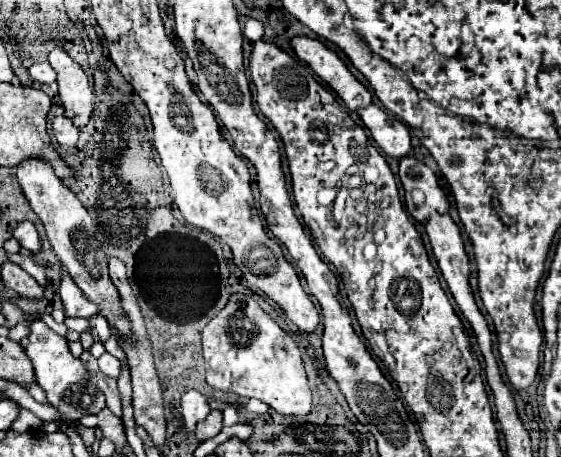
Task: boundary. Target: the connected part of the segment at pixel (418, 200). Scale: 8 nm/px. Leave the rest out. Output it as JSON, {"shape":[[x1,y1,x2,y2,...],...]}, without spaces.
{"shape":[[407,156,399,162,399,178,405,188,405,204,409,214,425,222,431,212,449,214,449,200,439,188,435,174,419,160]]}

